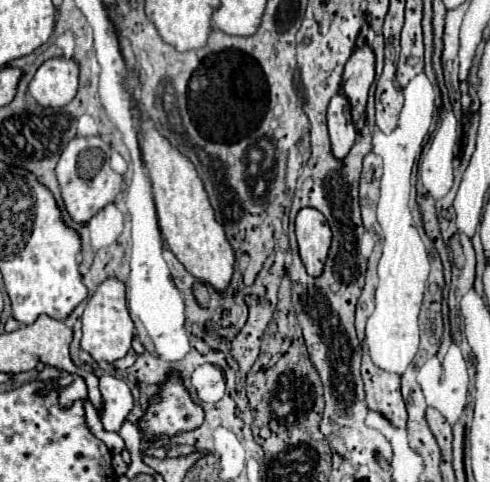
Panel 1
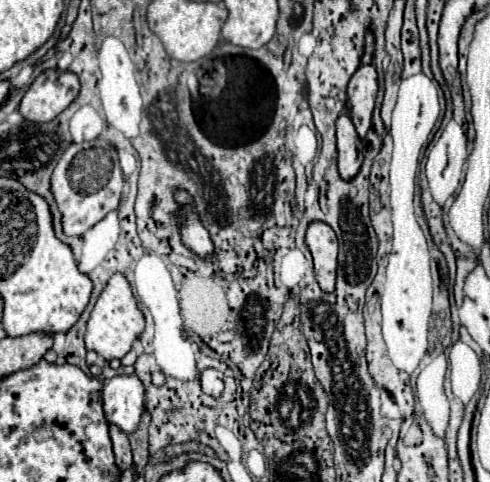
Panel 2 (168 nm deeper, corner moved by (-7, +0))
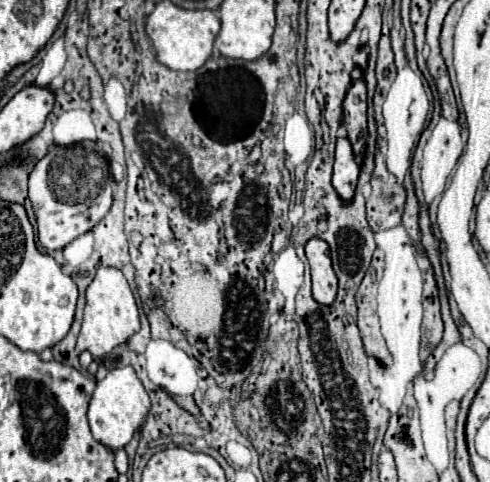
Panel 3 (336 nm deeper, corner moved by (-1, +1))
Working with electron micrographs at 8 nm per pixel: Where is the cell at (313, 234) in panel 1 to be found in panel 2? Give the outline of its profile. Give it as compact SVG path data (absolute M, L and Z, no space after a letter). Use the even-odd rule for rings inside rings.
M312 222L306 232L306 244L314 258L316 280L324 292L332 292L336 286L336 266L338 266L338 240L332 228L324 222Z

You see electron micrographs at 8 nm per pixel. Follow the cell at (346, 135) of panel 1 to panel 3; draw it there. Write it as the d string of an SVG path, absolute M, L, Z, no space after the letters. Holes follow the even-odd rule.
M340 137L336 143L336 161L334 161L334 175L332 185L344 201L350 201L358 181L358 163L352 151L352 145L346 137Z

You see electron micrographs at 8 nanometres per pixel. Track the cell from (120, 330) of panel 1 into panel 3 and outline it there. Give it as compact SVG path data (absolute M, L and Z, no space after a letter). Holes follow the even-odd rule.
M100 267L94 281L90 283L86 291L86 309L84 309L84 321L78 335L76 351L90 351L94 359L106 357L114 347L126 343L136 331L140 329L140 317L138 307L134 301L134 295L128 287L126 277L120 269L114 267Z

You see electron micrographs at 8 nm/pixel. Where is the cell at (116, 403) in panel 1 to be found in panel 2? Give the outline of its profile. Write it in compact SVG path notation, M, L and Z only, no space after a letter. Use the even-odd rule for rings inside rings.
M134 374L114 376L104 382L102 408L108 424L118 426L124 434L132 434L144 410L144 384Z

